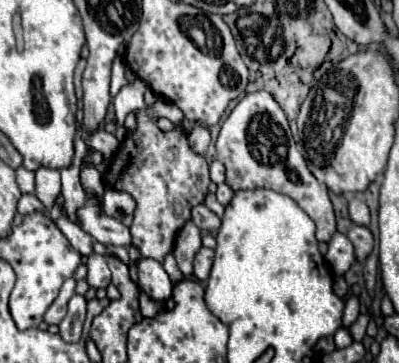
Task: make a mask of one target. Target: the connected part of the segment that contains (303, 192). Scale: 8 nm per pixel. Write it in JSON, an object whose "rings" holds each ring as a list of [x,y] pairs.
{"rings":[[[256,91],[256,93],[248,93],[244,95],[236,107],[232,109],[232,113],[228,115],[228,119],[222,123],[218,141],[216,141],[216,151],[218,151],[218,161],[224,163],[226,167],[226,183],[234,189],[272,189],[276,193],[288,195],[292,197],[308,215],[310,219],[316,223],[316,239],[328,243],[332,239],[332,235],[336,233],[336,219],[334,219],[334,211],[332,211],[332,203],[328,197],[328,189],[324,185],[320,185],[314,175],[308,171],[304,157],[298,151],[292,149],[272,149],[268,151],[254,151],[254,145],[250,139],[250,123],[252,117],[258,113],[268,113],[274,121],[278,121],[278,125],[282,125],[282,129],[286,131],[288,141],[292,141],[290,135],[290,127],[288,127],[288,119],[282,111],[282,107],[276,103],[276,99],[268,93],[268,91]]]}

